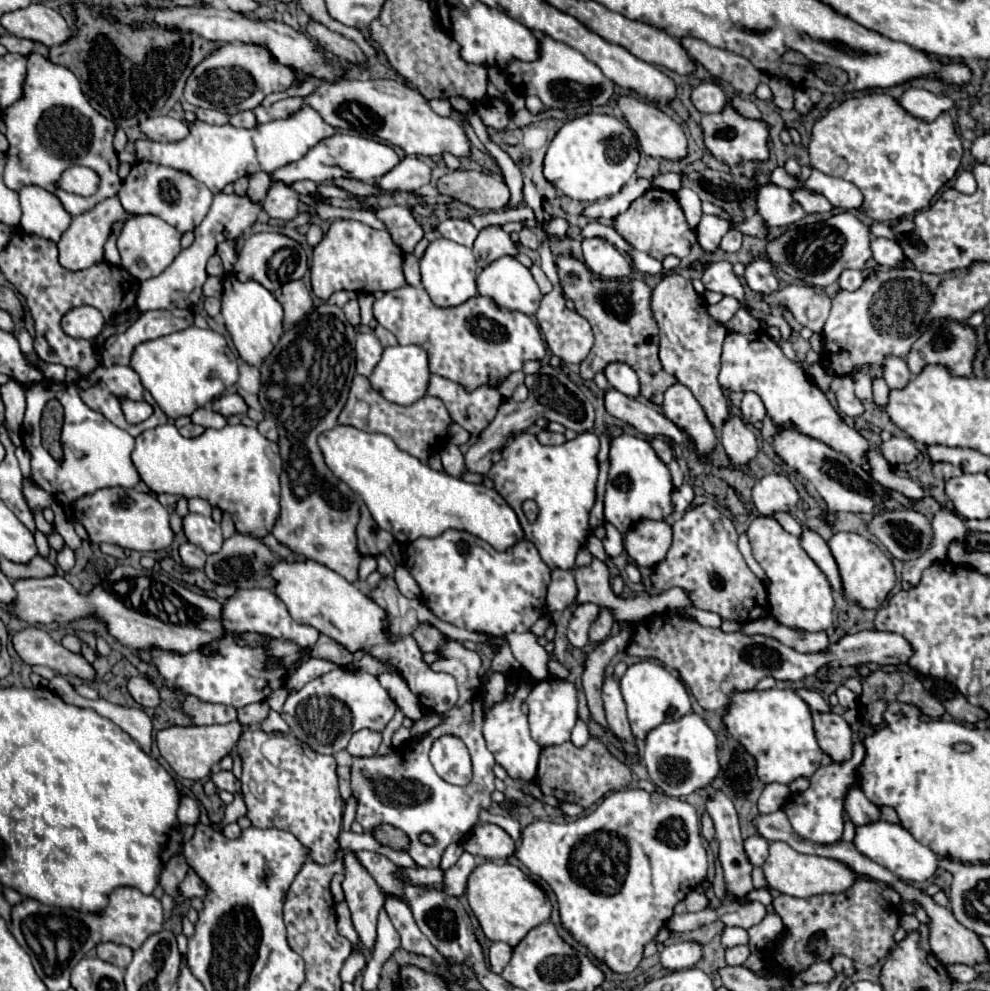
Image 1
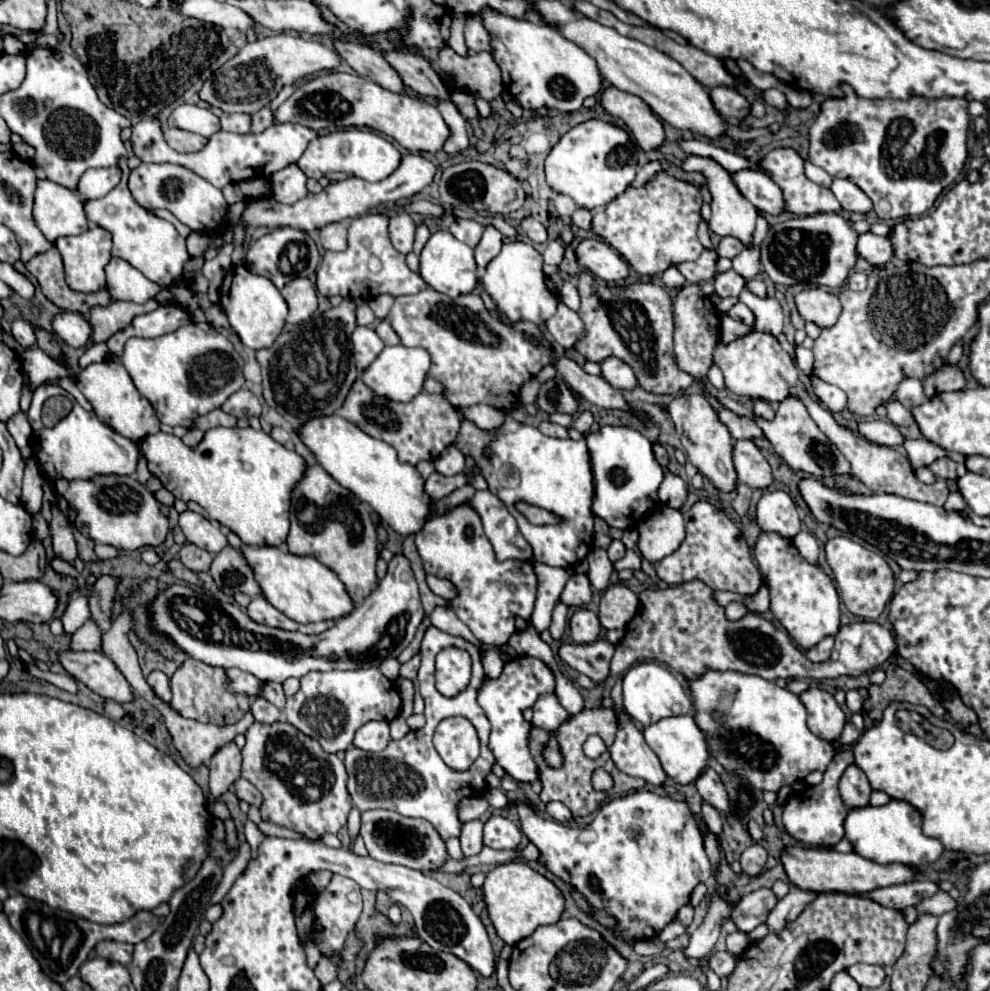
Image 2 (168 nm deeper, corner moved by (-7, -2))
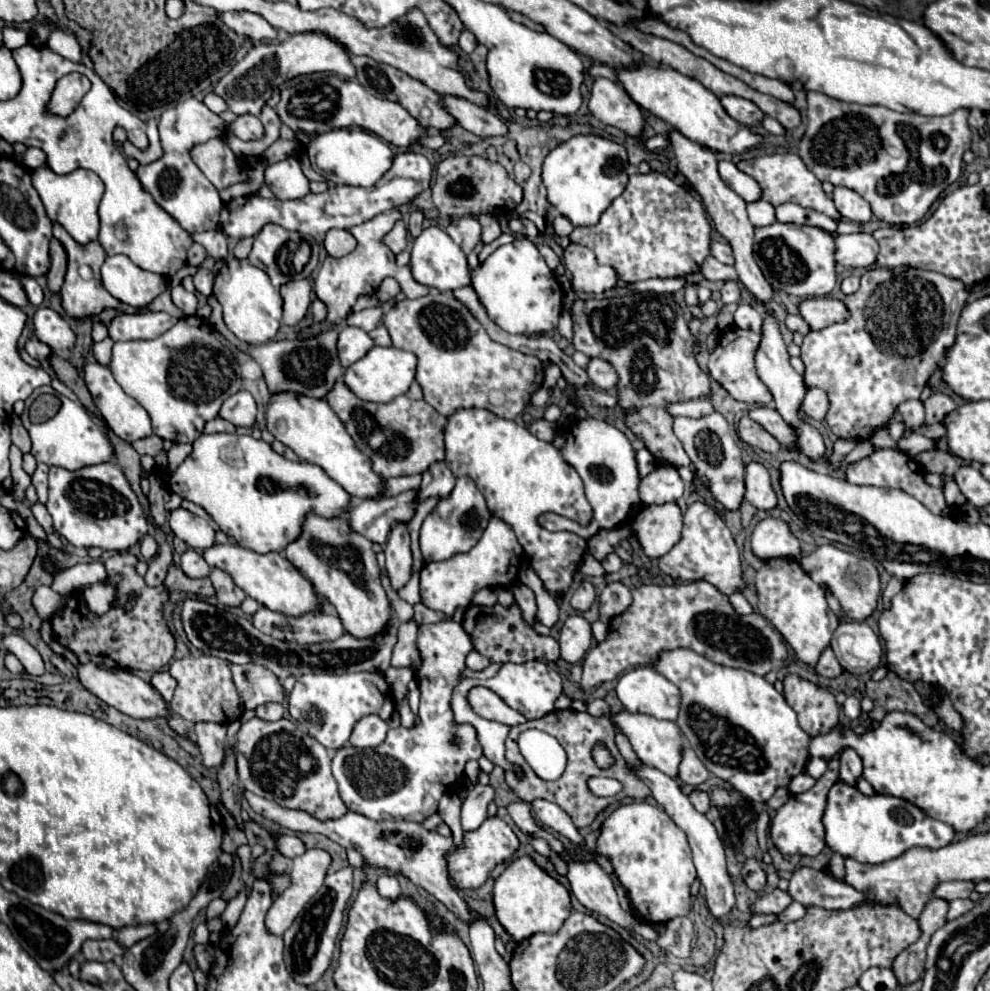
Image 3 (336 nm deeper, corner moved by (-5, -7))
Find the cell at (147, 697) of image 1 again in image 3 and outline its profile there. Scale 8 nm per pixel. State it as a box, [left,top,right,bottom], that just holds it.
[151,671,175,703]

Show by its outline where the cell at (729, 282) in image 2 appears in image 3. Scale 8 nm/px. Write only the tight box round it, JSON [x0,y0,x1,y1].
[721,281,739,303]

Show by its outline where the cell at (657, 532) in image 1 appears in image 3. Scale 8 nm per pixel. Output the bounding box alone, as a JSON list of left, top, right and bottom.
[633,503,683,559]

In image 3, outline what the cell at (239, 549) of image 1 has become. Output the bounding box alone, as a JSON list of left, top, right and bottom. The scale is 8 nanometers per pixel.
[209,569,247,607]

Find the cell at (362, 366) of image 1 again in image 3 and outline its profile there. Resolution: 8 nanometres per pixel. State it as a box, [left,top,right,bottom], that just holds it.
[337,325,375,367]

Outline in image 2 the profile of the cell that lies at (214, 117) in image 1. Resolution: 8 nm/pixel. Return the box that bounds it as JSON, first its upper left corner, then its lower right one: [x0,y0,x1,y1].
[221,114,251,134]

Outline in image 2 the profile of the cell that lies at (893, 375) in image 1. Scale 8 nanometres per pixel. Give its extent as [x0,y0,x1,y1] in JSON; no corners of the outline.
[895,378,925,410]

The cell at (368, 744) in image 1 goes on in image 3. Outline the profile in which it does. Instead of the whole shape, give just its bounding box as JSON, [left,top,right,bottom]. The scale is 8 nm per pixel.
[349,715,389,749]

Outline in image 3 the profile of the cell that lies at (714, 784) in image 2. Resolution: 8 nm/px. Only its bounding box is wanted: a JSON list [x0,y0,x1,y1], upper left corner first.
[655,649,811,803]

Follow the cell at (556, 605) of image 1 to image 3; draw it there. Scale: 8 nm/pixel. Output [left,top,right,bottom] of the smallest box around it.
[571,581,595,611]

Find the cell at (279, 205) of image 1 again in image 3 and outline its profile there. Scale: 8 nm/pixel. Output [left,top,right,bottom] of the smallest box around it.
[265,157,309,201]

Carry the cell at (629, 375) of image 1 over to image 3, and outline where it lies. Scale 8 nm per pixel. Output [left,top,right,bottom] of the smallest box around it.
[587,359,619,389]

